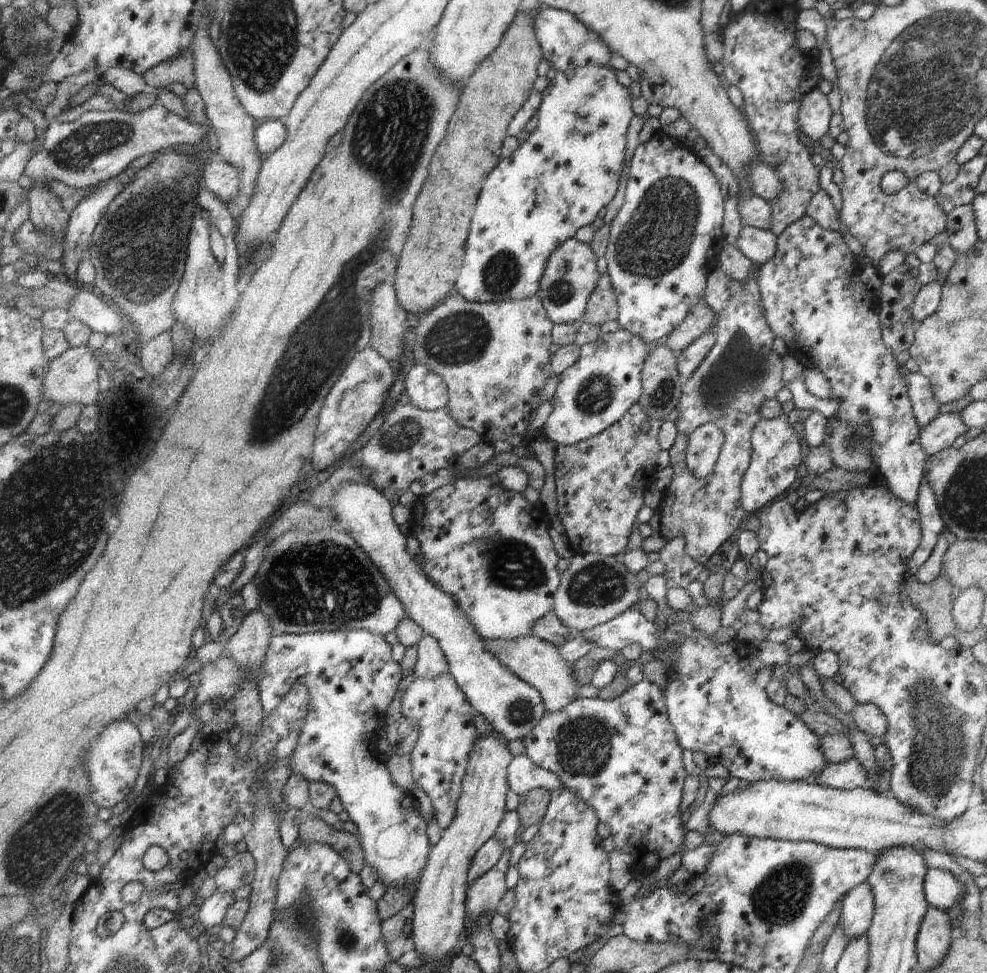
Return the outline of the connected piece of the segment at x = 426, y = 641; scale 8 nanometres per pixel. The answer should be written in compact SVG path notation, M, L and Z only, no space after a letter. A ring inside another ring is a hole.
M426 634L418 644L418 662L413 676L415 678L439 678L449 673L449 663L441 650L439 641Z

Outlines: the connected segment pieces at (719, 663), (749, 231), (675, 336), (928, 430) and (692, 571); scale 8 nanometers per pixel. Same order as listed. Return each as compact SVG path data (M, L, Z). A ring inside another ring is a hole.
M696 628L696 631L697 632L692 632L692 634L687 637L678 635L678 637L673 638L672 642L664 648L662 657L664 669L668 668L671 672L668 683L664 685L668 714L673 726L676 727L676 733L680 739L681 746L684 747L685 750L705 754L711 763L723 765L723 768L728 772L728 777L734 776L740 779L741 782L745 782L745 784L768 780L783 782L801 781L805 783L813 779L814 776L817 776L826 765L823 750L821 750L821 744L819 744L819 738L815 736L813 732L810 732L809 728L799 720L798 716L794 716L794 714L791 714L791 712L785 710L782 706L773 704L773 702L767 698L765 685L771 679L772 669L767 668L764 662L759 662L759 660L755 658L758 647L752 647L751 645L743 644L736 640L733 642L725 642L725 644L715 644L715 642L711 640L711 637L701 634L698 628Z
M741 226L734 246L752 264L763 265L775 256L776 236L771 231Z
M701 298L701 302L693 306L692 313L689 314L687 320L666 337L664 343L678 355L687 346L701 338L701 335L705 334L707 328L711 326L711 322L713 322L713 311L709 310Z
M937 413L937 416L919 429L917 440L926 457L945 447L951 447L955 438L963 435L967 428L955 413Z
M683 537L667 542L659 554L666 568L663 575L667 578L668 588L686 589L693 580L699 578L702 566L687 554Z

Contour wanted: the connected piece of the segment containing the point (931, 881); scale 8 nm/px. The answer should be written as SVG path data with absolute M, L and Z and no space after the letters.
M942 868L926 869L922 887L928 906L944 911L949 910L955 902L961 902L965 892L962 878L957 879Z

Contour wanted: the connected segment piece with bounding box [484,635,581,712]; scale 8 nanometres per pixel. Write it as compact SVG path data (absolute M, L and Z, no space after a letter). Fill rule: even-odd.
M525 636L519 640L494 641L484 639L485 646L489 648L505 664L513 674L519 678L537 687L541 696L544 698L544 704L549 712L561 712L565 710L571 702L575 702L577 690L581 684L577 682L576 671L573 670L571 663L565 660L561 650L557 645L547 642L539 637Z

